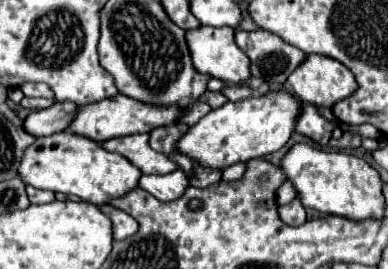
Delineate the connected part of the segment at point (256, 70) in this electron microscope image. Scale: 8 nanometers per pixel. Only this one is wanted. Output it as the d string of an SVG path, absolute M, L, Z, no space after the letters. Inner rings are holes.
M239 29L235 33L235 43L251 59L251 77L269 83L285 83L291 71L295 71L295 67L305 57L301 49L295 49L293 45L279 41L279 37L263 29Z

